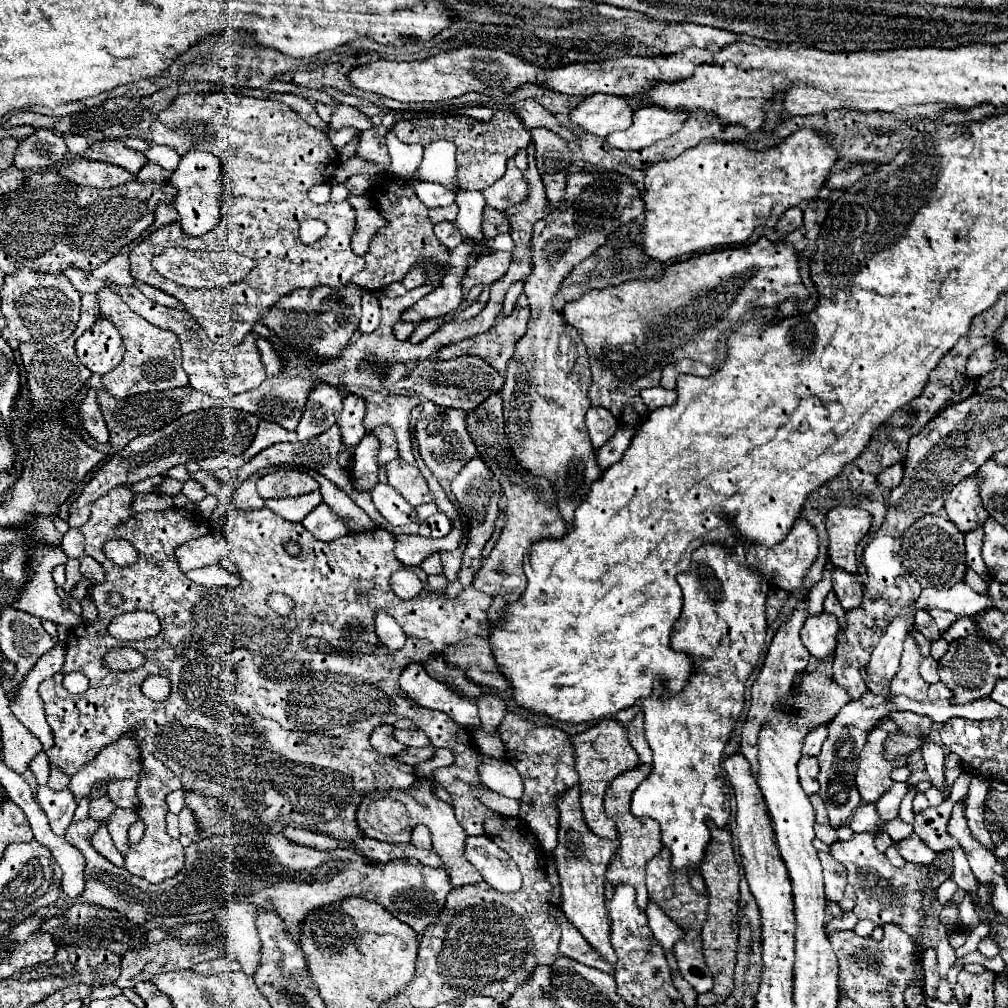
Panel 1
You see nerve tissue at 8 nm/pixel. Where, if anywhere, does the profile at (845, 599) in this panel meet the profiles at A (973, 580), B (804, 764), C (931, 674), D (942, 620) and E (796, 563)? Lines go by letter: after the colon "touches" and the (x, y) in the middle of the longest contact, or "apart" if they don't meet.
A: apart
B: apart
C: apart
D: apart
E: apart

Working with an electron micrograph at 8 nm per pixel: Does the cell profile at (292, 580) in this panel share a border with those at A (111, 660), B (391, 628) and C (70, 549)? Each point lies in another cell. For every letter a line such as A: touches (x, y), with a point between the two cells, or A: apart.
A: touches (119, 647)
B: touches (397, 624)
C: touches (84, 539)

